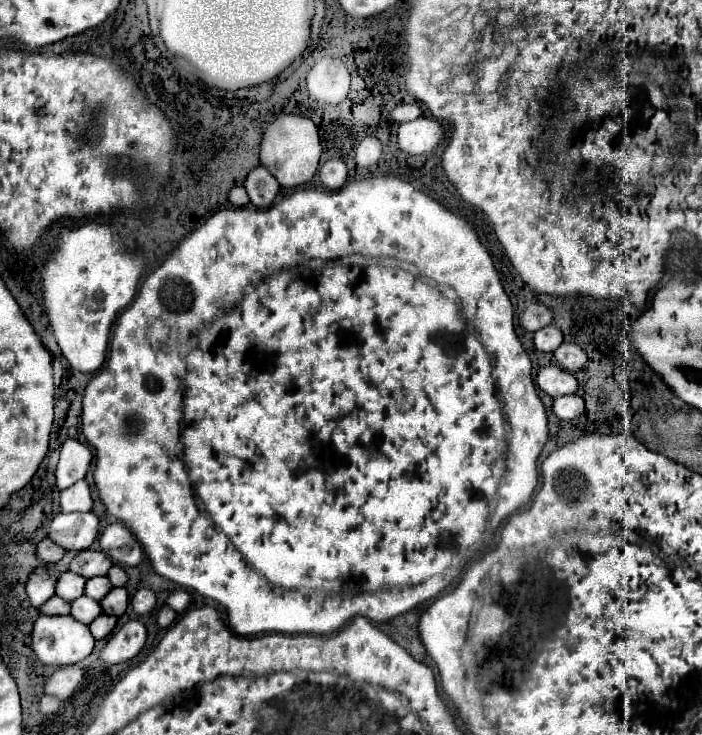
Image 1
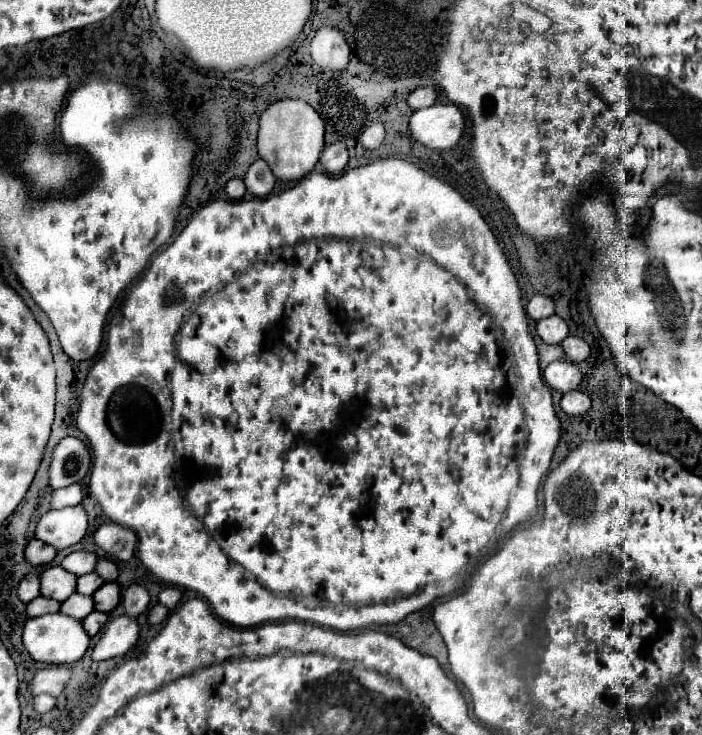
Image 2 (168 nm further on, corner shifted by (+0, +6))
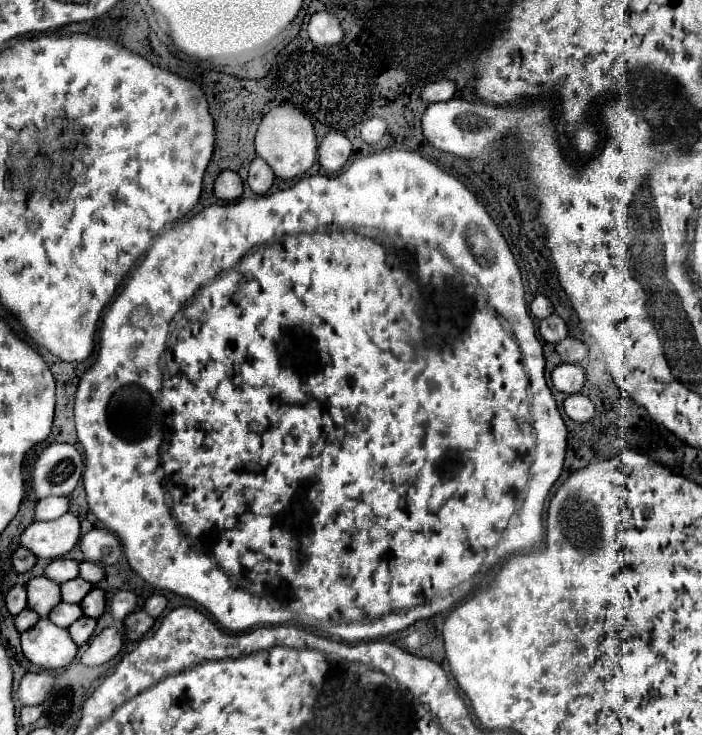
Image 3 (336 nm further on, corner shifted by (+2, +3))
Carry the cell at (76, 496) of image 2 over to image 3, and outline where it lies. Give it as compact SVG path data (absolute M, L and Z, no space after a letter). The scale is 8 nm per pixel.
M45 497L35 505L35 521L51 521L69 511L67 497Z

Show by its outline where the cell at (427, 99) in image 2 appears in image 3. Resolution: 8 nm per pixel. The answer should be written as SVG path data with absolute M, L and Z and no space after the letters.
M441 79L441 81L435 81L431 85L427 85L423 91L421 91L421 97L425 101L449 101L453 95L455 95L455 83L453 81L447 81L447 79Z

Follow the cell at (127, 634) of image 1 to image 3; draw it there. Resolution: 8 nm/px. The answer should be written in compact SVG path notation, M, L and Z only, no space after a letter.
M115 627L103 629L99 635L95 635L89 641L87 651L81 655L81 663L83 665L103 665L119 653L121 645L123 645L123 637Z

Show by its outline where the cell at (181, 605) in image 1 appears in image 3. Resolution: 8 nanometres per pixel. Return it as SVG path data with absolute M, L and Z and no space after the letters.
M155 593L155 595L151 595L151 597L147 597L147 599L145 599L145 603L143 603L143 611L145 611L147 615L151 615L151 617L155 617L155 619L157 619L157 617L163 613L165 605L167 605L165 595Z

